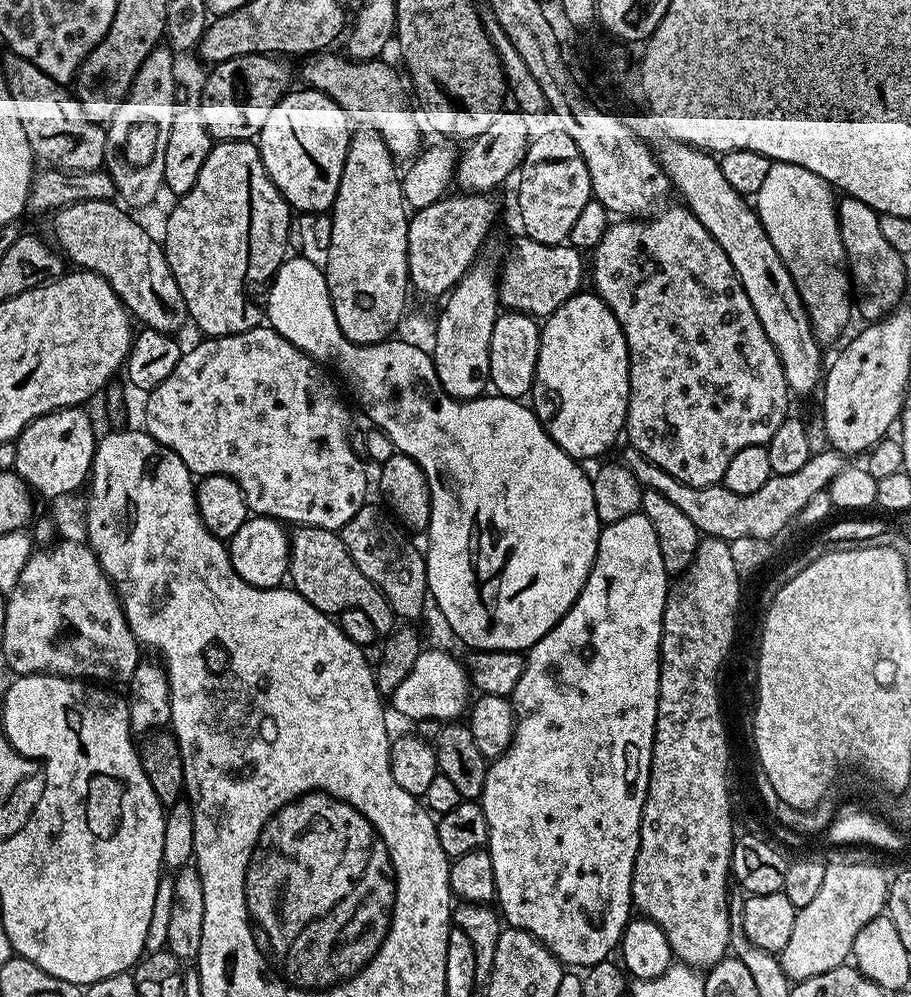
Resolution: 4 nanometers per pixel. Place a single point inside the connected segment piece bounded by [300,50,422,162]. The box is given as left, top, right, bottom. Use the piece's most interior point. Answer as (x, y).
(370, 91)

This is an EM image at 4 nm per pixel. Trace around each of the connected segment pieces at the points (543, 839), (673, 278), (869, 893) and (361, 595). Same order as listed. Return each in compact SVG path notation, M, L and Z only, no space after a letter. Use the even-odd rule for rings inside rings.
M638 511L630 514L630 518L618 518L618 522L601 527L596 557L578 598L565 616L538 643L527 649L524 673L522 678L518 678L518 686L514 686L510 697L516 715L516 733L513 734L508 749L497 760L489 763L486 786L482 786L478 801L488 823L486 850L494 866L494 900L503 923L510 928L526 930L531 936L538 938L556 955L561 965L572 970L587 970L598 962L609 959L613 955L611 952L617 951L624 928L634 912L632 875L640 849L640 819L646 802L652 765L652 743L656 733L656 711L660 697L660 635L669 587L670 577L662 566L662 550L658 550L658 534L654 534L650 518Z
M679 207L668 208L665 212L657 211L651 218L620 218L609 223L606 234L602 234L602 242L598 242L598 246L591 253L590 280L592 276L593 282L596 283L594 285L596 295L603 298L606 306L614 314L614 318L618 318L618 326L622 326L622 334L626 338L628 347L627 443L641 452L654 466L666 470L666 474L674 474L674 478L690 486L710 486L723 481L726 466L730 466L730 458L734 458L738 450L746 450L746 446L768 445L770 438L774 438L774 430L778 430L778 426L782 426L782 422L789 415L790 393L786 374L782 370L782 362L770 338L766 338L766 330L762 330L762 322L758 322L758 314L754 314L754 306L750 306L750 298L746 298L746 290L742 290L742 282L738 274L734 274L734 266L730 266L730 258L726 258L726 250L722 250L722 246L714 242L706 226L698 222L693 212L688 211L687 207Z
M831 864L826 867L826 879L822 881L822 890L810 902L810 906L798 909L794 918L794 930L790 934L790 942L780 953L780 965L789 981L809 980L812 976L826 974L830 970L841 967L851 957L854 938L858 938L858 930L866 926L874 918L885 911L888 903L889 873L884 873L876 864Z
M297 527L288 542L287 579L293 592L306 598L310 606L325 614L339 614L357 608L366 612L377 634L387 634L397 627L396 611L382 590L378 590L378 586L374 586L374 582L370 582L370 578L366 578L358 566L354 566L354 558L350 558L350 550L346 550L339 531Z

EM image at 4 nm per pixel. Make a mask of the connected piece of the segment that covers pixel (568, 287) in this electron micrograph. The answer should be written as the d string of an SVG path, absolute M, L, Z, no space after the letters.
M523 234L517 236L509 246L504 262L502 260L500 264L497 299L507 311L547 318L581 289L582 278L586 276L583 253L567 242L546 244L535 242Z

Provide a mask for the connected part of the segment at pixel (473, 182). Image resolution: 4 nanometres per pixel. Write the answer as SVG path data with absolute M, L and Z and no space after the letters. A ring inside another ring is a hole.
M502 110L490 122L486 134L478 134L478 138L467 141L465 152L461 151L454 173L454 184L464 194L488 194L496 188L508 175L515 173L530 143L528 132L529 117L519 110Z

